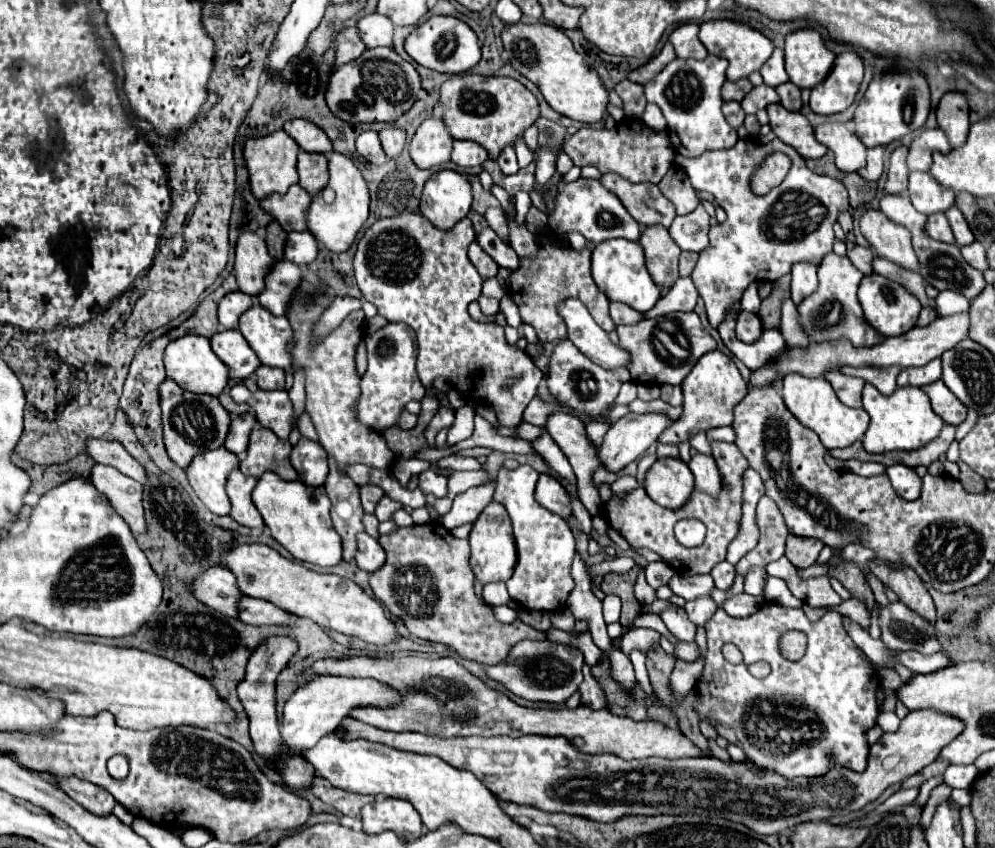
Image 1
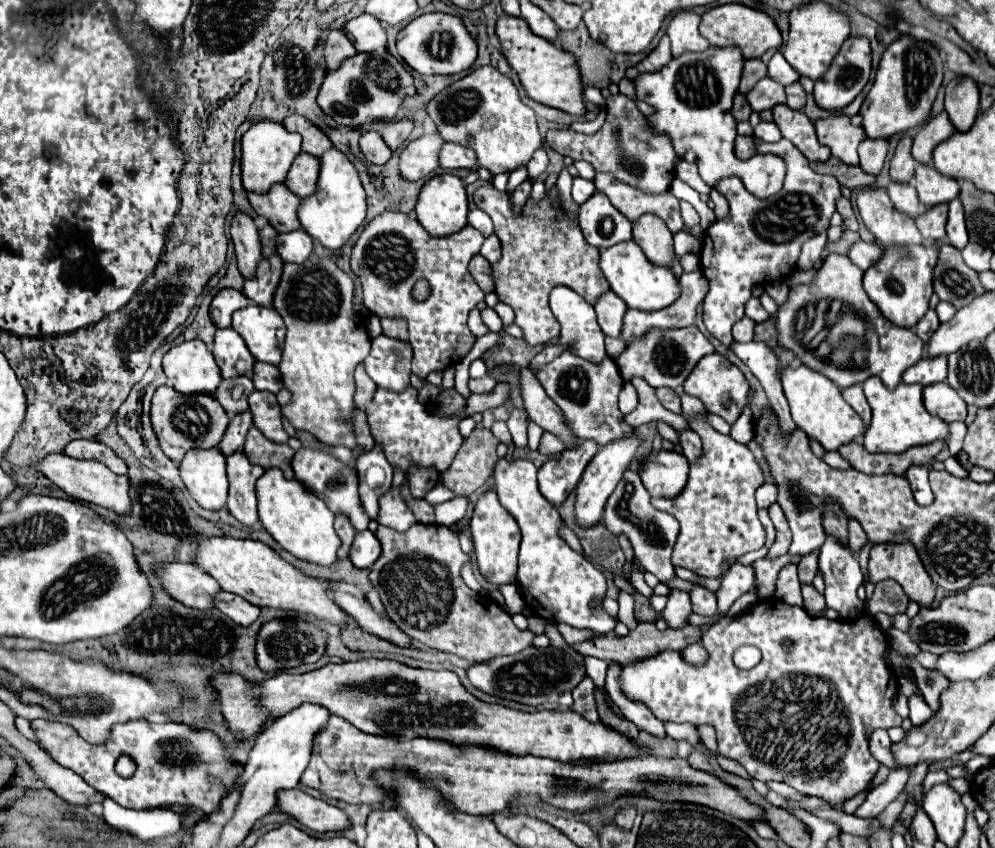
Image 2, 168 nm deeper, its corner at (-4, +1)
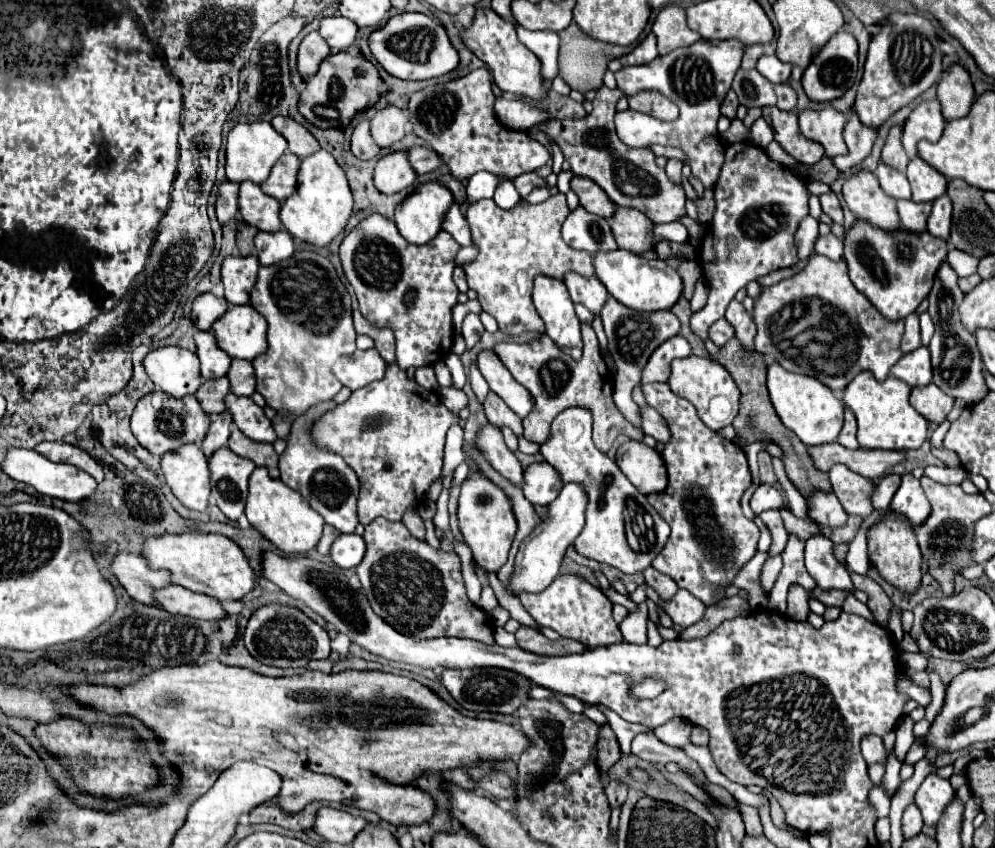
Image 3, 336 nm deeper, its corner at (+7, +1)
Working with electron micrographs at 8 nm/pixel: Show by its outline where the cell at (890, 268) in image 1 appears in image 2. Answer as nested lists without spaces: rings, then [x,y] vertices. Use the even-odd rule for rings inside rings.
[[[858,240],[858,242],[854,242],[854,244],[850,246],[848,258],[850,258],[856,266],[860,266],[862,270],[868,270],[868,268],[880,258],[880,252],[882,252],[882,246],[878,246],[878,244],[868,244],[868,242],[864,242],[864,240]]]

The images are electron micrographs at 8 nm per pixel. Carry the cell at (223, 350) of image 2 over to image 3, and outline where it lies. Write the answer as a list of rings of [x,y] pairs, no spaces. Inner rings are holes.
[[[195,332],[195,342],[197,342],[197,356],[201,360],[201,376],[207,378],[221,378],[227,376],[229,372],[229,364],[231,364],[231,356],[225,354],[215,336],[211,332]]]

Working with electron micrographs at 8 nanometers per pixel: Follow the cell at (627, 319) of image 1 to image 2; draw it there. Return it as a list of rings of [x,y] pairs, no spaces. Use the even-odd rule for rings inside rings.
[[[612,290],[604,292],[600,300],[596,300],[594,310],[598,314],[598,324],[606,336],[620,336],[620,324],[624,318],[624,312],[628,306],[624,304],[622,298],[618,298]]]

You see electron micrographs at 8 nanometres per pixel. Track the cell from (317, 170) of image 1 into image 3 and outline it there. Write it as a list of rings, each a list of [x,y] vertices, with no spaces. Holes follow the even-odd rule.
[[[285,152],[281,160],[277,160],[277,164],[271,168],[271,174],[261,184],[261,190],[265,190],[265,194],[283,202],[291,192],[295,192],[299,164],[301,160],[297,156],[293,156],[291,152]]]

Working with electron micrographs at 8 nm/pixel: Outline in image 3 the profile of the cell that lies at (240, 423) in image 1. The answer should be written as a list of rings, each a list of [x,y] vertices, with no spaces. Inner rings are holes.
[[[223,412],[223,414],[217,416],[217,420],[211,424],[211,428],[209,428],[209,432],[207,432],[205,440],[203,440],[203,446],[201,446],[205,456],[211,456],[221,446],[227,446],[231,426],[233,426],[233,418],[229,416],[229,412]]]

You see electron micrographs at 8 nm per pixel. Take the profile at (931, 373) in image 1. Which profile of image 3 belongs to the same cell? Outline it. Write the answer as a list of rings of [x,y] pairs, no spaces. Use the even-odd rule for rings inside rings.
[[[925,346],[917,348],[915,352],[905,354],[893,368],[891,376],[907,382],[909,386],[927,386],[933,378],[931,356]]]

